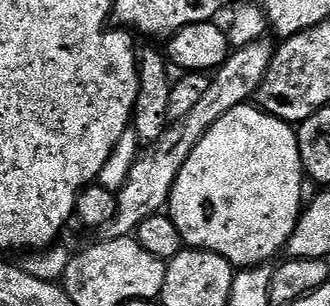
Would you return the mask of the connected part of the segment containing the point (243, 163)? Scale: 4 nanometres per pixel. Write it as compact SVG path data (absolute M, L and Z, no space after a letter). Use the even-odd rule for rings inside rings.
M255 105L235 107L226 113L226 117L214 121L206 137L194 145L194 153L186 157L186 165L182 165L178 181L174 181L166 213L174 225L178 225L178 233L182 233L189 248L221 255L236 269L259 267L287 248L288 239L294 233L305 206L302 199L305 180L300 140L293 124L267 115Z

